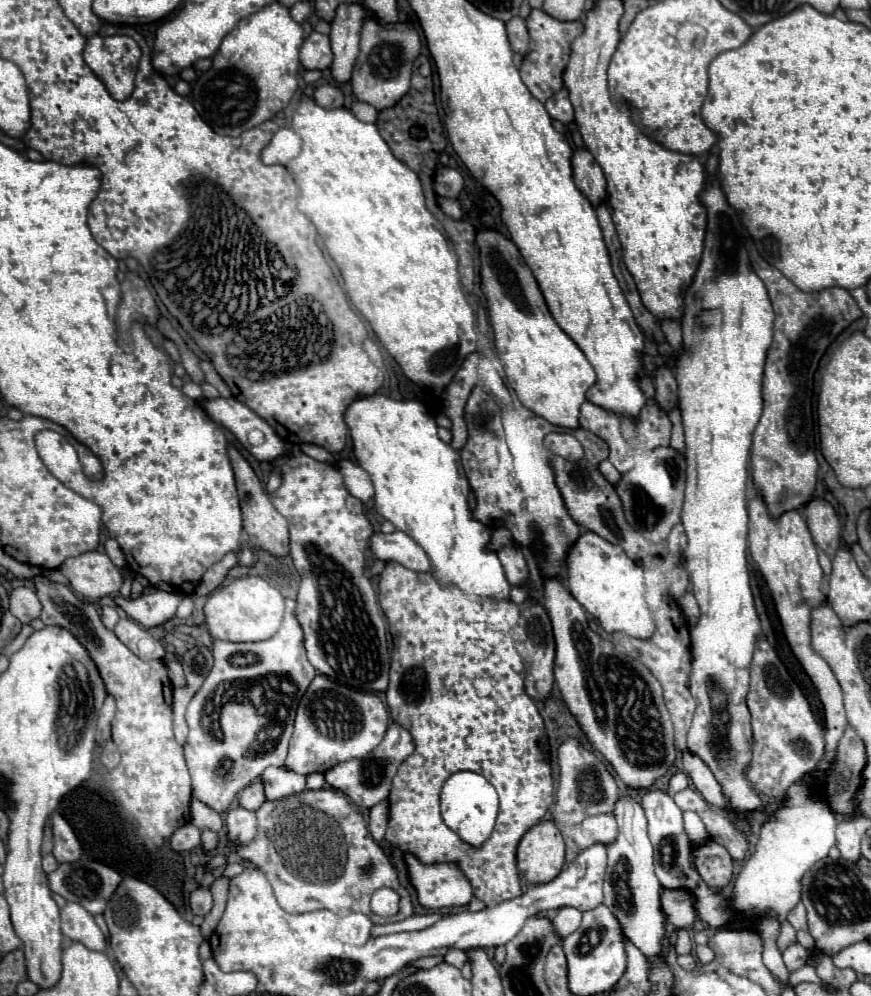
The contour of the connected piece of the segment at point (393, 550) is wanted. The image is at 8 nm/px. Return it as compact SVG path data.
M404 532L374 534L370 540L370 550L382 562L398 562L414 572L430 572L430 560L426 552Z

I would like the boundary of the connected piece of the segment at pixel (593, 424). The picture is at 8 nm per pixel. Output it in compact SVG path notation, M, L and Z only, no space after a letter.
M584 402L580 406L580 428L600 436L608 448L610 448L610 456L608 460L614 464L614 468L618 472L628 472L634 462L628 456L628 444L620 434L620 418L616 418L614 414L606 412L600 406L594 406L592 402Z

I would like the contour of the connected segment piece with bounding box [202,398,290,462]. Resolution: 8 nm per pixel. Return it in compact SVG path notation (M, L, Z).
M214 398L214 400L206 400L206 402L202 402L202 408L204 408L204 412L208 412L208 416L210 416L216 424L228 428L228 430L240 440L240 444L242 444L256 460L260 460L260 462L272 462L274 458L288 454L290 446L288 446L286 442L282 442L282 440L276 436L276 432L274 432L258 414L254 414L246 404L238 402L236 398Z

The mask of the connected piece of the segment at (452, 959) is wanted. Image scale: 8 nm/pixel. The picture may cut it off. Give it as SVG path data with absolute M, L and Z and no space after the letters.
M452 948L452 950L446 952L444 962L446 962L446 964L452 964L452 966L456 966L456 968L462 968L462 964L466 962L466 952L462 952L462 950L458 950L458 948Z

